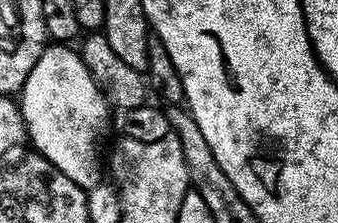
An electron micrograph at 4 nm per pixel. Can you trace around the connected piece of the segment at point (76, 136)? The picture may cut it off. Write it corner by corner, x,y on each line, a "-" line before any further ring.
46,45
23,84
19,105
28,141
33,141
32,149
36,153
55,164
67,180
75,180
86,192
103,182
103,166
97,163
97,145
109,122
111,107
72,45

